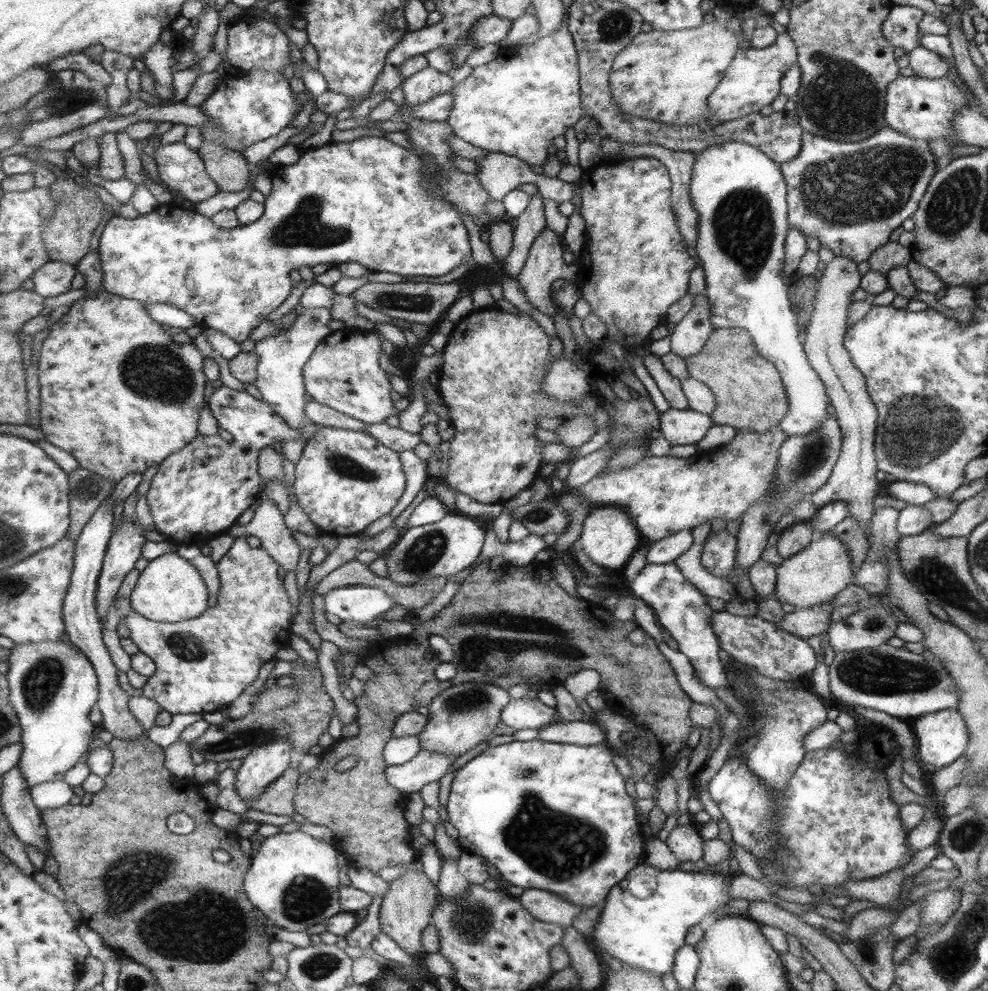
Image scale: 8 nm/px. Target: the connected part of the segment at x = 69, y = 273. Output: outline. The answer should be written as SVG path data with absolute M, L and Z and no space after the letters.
M49 260L31 276L31 280L38 294L44 298L53 298L69 292L75 276L77 267L74 264Z

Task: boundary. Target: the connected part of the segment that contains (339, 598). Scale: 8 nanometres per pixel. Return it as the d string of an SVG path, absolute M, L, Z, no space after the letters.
M341 586L327 592L323 602L325 613L336 616L343 623L359 626L390 610L395 604L394 598L371 586Z

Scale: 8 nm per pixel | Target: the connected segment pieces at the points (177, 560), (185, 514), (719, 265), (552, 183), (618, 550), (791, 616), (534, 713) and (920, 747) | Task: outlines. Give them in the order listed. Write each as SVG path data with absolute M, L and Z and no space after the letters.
M167 552L151 560L140 572L131 602L136 614L152 622L169 624L190 620L206 613L208 595L205 580L198 571L177 552Z
M225 385L214 389L207 407L217 426L229 432L233 439L225 441L217 434L195 437L159 464L145 496L157 537L197 548L202 542L208 543L228 533L237 516L255 500L259 492L259 476L253 474L257 452L278 440L297 440L302 435L291 429L265 401Z
M725 142L711 146L695 156L689 179L689 198L698 217L699 235L694 248L703 270L703 292L710 303L711 325L715 329L735 327L746 330L758 354L767 359L767 362L774 363L789 399L789 412L778 422L778 427L786 436L791 436L809 433L817 425L823 424L830 398L825 396L826 386L818 373L805 360L804 334L799 334L795 328L795 318L789 306L791 302L787 298L787 286L781 278L783 238L788 231L788 215L785 214L786 181L779 169L779 164L774 159L762 154L757 147L750 146L749 143Z
M486 152L483 157L474 162L477 164L475 174L482 186L486 188L487 194L491 196L490 200L501 201L507 192L511 192L519 184L534 184L541 198L549 198L557 205L565 201L570 202L575 194L579 194L581 198L580 216L584 221L586 244L582 258L576 266L579 270L576 282L582 292L581 297L589 304L590 312L605 324L605 337L599 344L591 346L588 351L582 348L575 350L575 353L578 353L577 356L581 354L579 367L576 361L573 364L571 363L573 359L567 359L563 355L559 358L552 357L551 362L547 362L547 374L543 377L542 390L557 402L584 401L587 395L597 393L595 386L599 380L605 381L617 375L603 372L598 365L595 368L593 358L598 355L611 356L608 346L613 342L618 342L625 350L632 350L640 343L647 342L649 332L655 328L657 322L661 322L669 306L687 294L687 278L689 278L689 272L695 268L695 260L691 260L685 250L685 244L681 240L681 234L677 230L670 208L672 184L668 170L653 158L633 158L623 160L621 164L597 164L583 170L580 180L576 183L567 183L557 177L549 178L543 174L533 173L530 165L525 161L506 156L504 153Z
M597 506L591 508L585 517L579 534L580 550L596 567L601 567L607 572L617 570L631 558L631 554L639 546L639 534L631 524L631 518L619 508L609 506Z
M826 608L826 610L796 609L794 612L784 614L784 618L775 624L788 634L807 639L809 636L821 636L828 630L830 613L831 608Z
M509 697L509 702L499 712L499 719L515 731L523 728L535 730L553 722L552 714L553 708L538 699Z
M956 709L940 710L915 718L911 730L915 742L915 756L920 764L933 764L935 769L949 766L965 752L970 742L966 720Z

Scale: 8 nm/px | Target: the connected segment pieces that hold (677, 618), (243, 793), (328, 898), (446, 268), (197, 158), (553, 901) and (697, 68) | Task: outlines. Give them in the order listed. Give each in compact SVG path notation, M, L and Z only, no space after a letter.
M673 563L646 564L631 582L626 582L623 586L626 593L642 600L652 609L656 624L676 641L677 650L687 657L693 674L701 684L714 693L719 688L727 688L727 674L717 660L719 642L709 625L713 611L705 604L705 596L681 576L677 566Z
M275 738L257 746L242 760L235 772L235 792L243 802L256 800L268 785L277 781L289 764L291 742Z
M299 831L267 836L250 858L244 874L243 892L265 918L279 928L303 932L339 912L337 851Z
M363 136L352 142L329 143L319 148L309 151L302 151L299 160L291 166L272 166L269 167L268 175L271 182L271 191L264 198L263 215L253 223L237 225L235 228L223 229L215 224L205 215L196 214L194 211L184 210L173 204L160 206L158 211L150 214L139 215L133 220L113 216L105 226L100 240L99 252L102 256L102 266L105 274L103 284L111 294L117 294L123 298L135 299L144 304L155 302L171 304L184 310L191 318L195 319L195 324L200 328L213 328L221 333L225 333L231 340L240 343L249 338L249 331L255 328L261 320L273 312L287 296L289 296L289 270L295 268L301 272L301 268L311 268L315 264L327 264L327 262L341 265L346 262L357 262L370 272L391 272L399 276L441 276L451 272L455 266L461 262L471 263L471 252L469 252L469 238L467 232L461 224L461 218L455 206L452 206L443 197L435 197L433 193L427 193L427 181L423 181L422 162L418 156L413 156L409 150L403 150L395 146L393 142L375 136Z
M183 140L159 145L150 155L160 180L190 203L196 204L217 193L218 185L206 173L202 157L197 151L187 148Z
M523 889L518 900L535 918L557 923L563 928L571 927L573 918L583 910L583 907L575 906L565 898L545 890Z
M726 4L712 6L714 21L683 30L655 30L640 32L631 39L620 53L615 55L609 71L610 98L623 115L651 120L663 124L697 124L707 121L707 98L714 93L722 81L731 61L738 54L739 45L734 32L728 28L728 21L734 12Z

